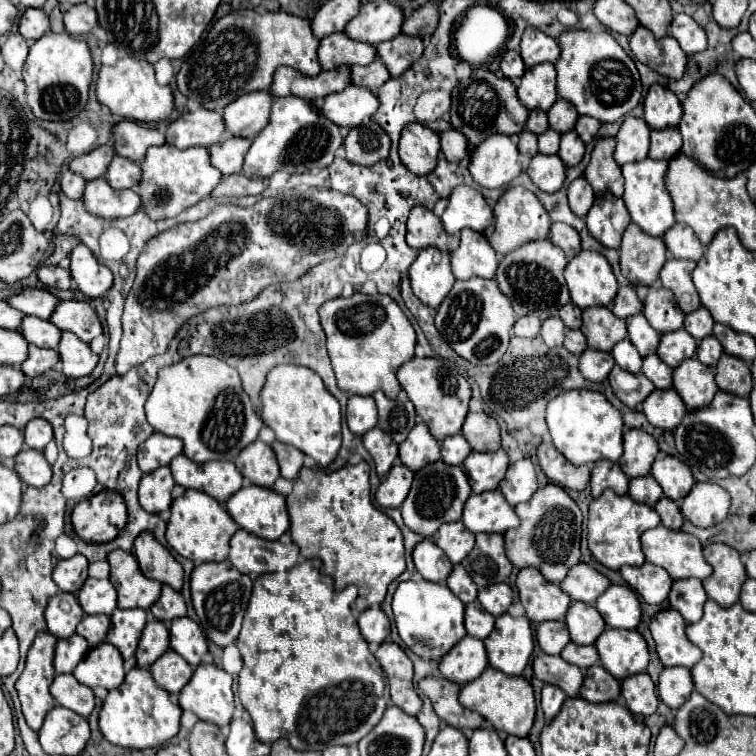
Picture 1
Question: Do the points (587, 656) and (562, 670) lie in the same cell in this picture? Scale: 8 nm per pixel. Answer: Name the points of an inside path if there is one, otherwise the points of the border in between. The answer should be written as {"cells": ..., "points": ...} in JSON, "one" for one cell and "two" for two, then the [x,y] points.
{"cells":"two","points":[[560,655],[566,661],[569,661],[572,665],[576,665],[576,667],[579,667],[581,670],[584,671]]}

